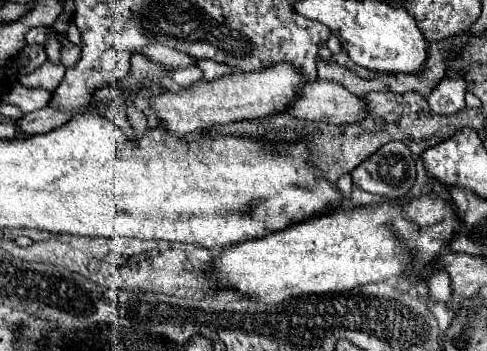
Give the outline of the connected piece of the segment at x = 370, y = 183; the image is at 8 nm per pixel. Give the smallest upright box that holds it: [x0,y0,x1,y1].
[351,142,415,198]

